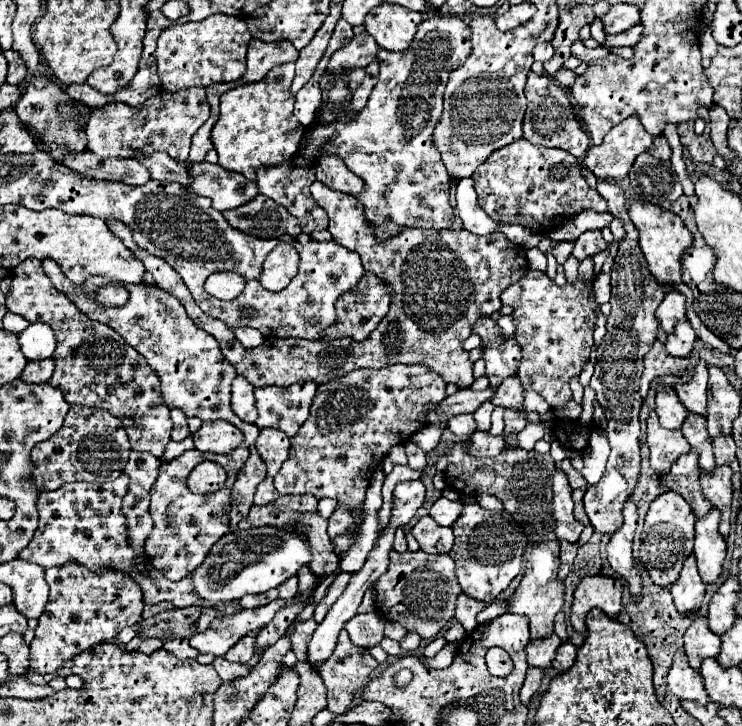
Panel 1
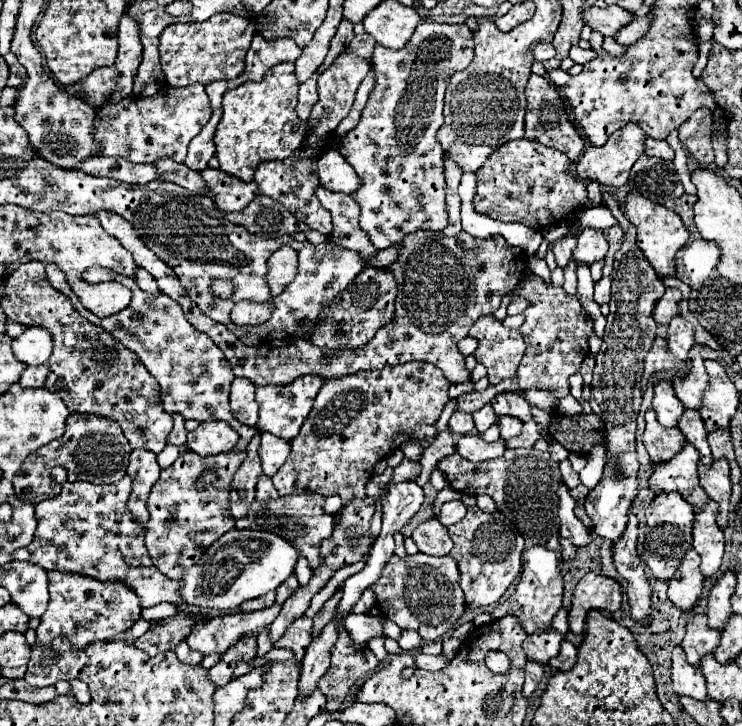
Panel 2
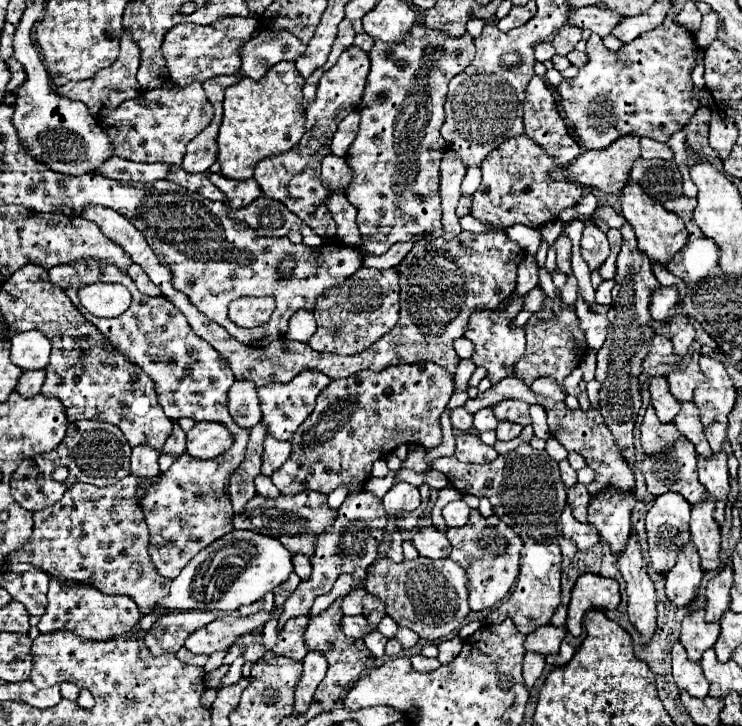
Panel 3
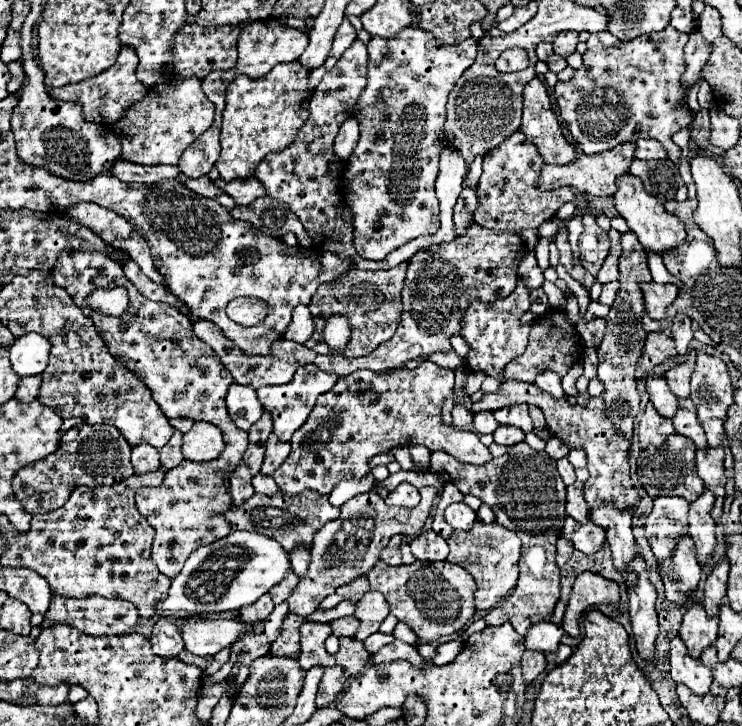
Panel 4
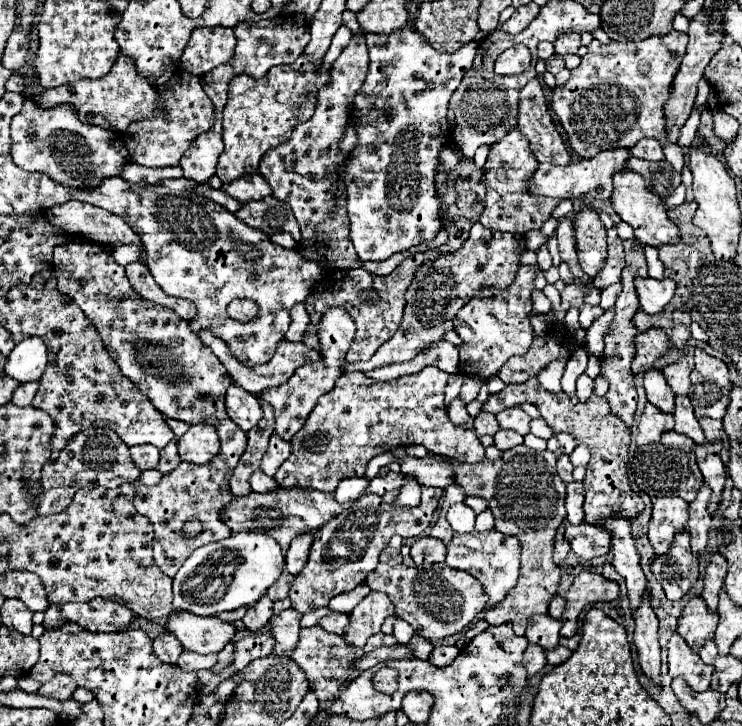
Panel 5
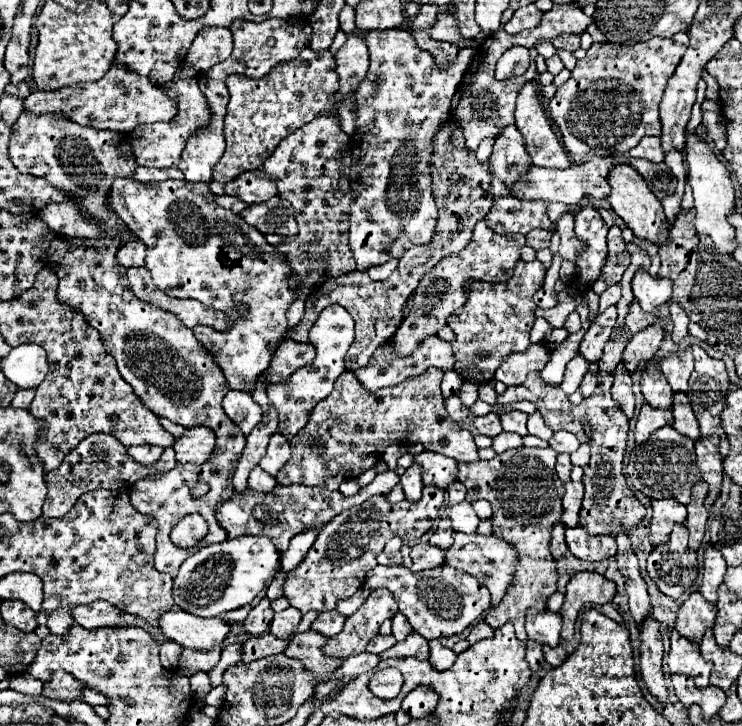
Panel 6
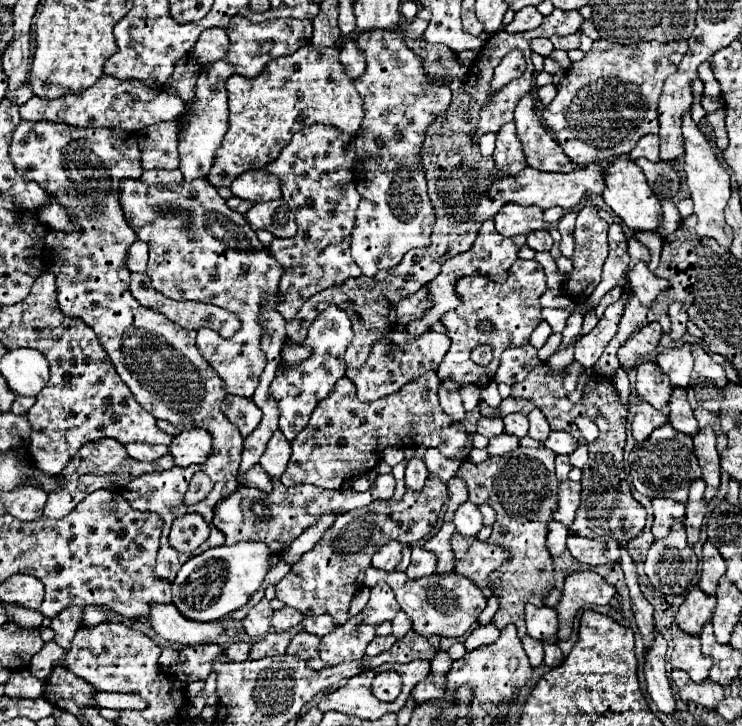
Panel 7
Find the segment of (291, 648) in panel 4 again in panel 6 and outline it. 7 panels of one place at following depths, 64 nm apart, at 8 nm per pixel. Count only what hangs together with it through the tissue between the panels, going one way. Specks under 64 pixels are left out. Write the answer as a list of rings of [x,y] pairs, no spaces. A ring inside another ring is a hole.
[[[288,608],[280,614],[274,614],[274,620],[270,624],[270,632],[280,640],[290,640],[300,624],[300,618],[302,618],[302,614],[296,608]]]

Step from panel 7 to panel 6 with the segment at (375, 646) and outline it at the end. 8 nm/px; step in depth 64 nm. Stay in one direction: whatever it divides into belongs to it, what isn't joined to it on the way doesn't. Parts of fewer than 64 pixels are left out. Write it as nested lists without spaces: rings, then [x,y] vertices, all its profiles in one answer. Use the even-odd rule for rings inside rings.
[[[378,634],[378,636],[374,636],[374,638],[368,642],[366,650],[372,652],[372,654],[380,654],[380,652],[392,648],[394,644],[396,644],[396,638],[394,638],[394,636],[382,636],[382,634]]]

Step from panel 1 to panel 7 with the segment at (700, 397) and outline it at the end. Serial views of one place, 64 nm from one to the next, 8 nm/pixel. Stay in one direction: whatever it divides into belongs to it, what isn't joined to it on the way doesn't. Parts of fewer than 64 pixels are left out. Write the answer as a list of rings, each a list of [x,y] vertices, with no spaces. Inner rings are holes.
[[[684,344],[682,348],[660,352],[658,366],[670,378],[674,388],[688,388],[688,380],[690,380],[690,372],[692,372],[690,344]]]

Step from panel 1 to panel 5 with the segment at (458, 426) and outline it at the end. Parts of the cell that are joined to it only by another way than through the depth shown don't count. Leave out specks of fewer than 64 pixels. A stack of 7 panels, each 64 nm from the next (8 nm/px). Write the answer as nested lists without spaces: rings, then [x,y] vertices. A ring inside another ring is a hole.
[[[456,398],[456,400],[448,406],[448,416],[450,416],[450,420],[452,420],[456,426],[466,426],[466,424],[470,422],[470,414],[466,412],[466,404],[464,404],[460,398]]]

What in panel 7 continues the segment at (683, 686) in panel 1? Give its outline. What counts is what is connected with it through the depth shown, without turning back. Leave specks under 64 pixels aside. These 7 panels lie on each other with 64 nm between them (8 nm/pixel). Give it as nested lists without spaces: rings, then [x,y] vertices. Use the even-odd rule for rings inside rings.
[[[672,628],[672,668],[684,670],[690,674],[694,682],[708,680],[708,672],[712,668],[712,660],[708,656],[702,656],[700,652],[700,640],[696,636],[690,636],[686,632],[680,632],[680,628]]]

